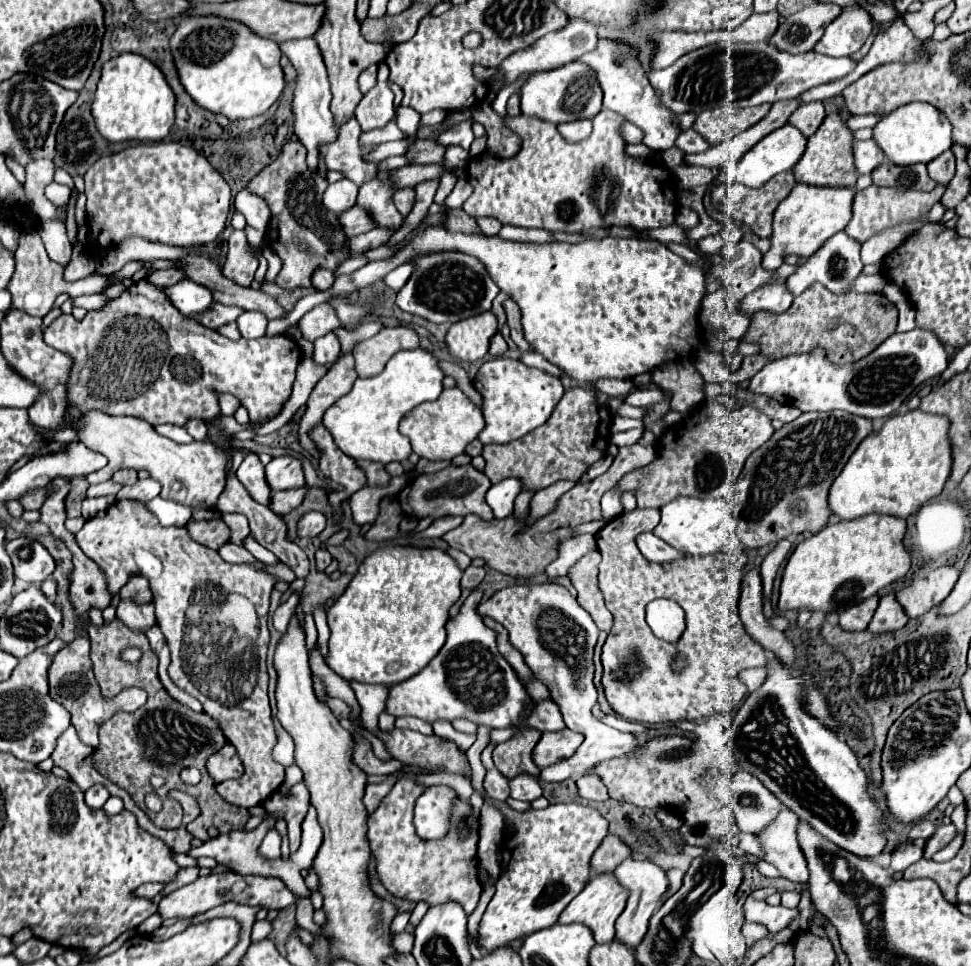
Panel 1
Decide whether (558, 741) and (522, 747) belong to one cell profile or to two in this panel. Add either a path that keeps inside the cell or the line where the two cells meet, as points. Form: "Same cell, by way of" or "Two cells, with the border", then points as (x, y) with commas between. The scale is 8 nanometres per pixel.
Two cells, with the border (541, 733), (540, 741), (538, 742), (538, 744), (536, 744), (536, 747), (534, 748), (532, 755), (534, 764), (541, 771)

